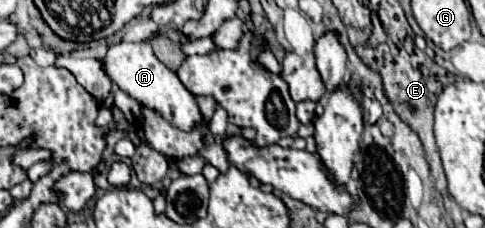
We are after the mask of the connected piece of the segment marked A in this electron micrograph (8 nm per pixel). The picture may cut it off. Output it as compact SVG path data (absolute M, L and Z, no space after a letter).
M116 42L108 46L100 62L102 62L102 70L110 76L110 80L120 90L136 98L142 106L156 110L172 126L180 130L194 130L196 126L206 126L194 94L180 82L176 72L172 72L156 58L150 42Z

